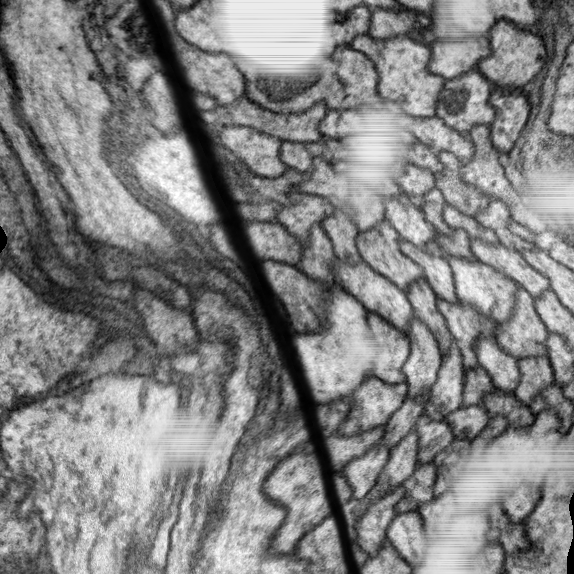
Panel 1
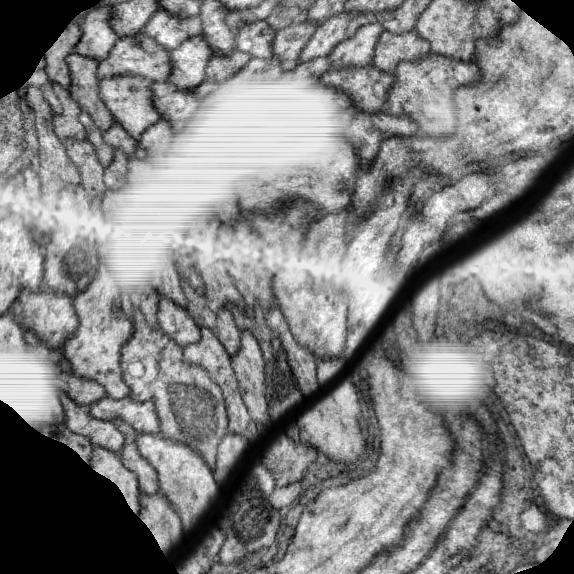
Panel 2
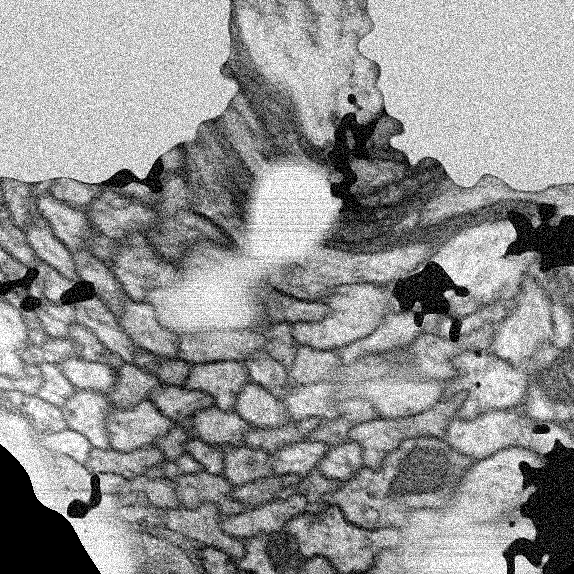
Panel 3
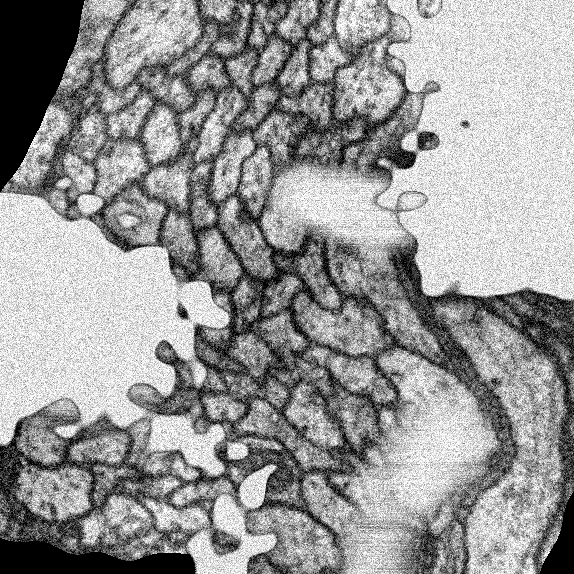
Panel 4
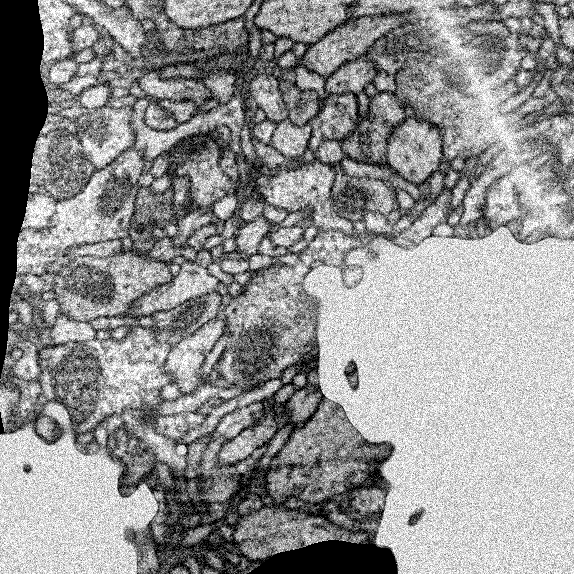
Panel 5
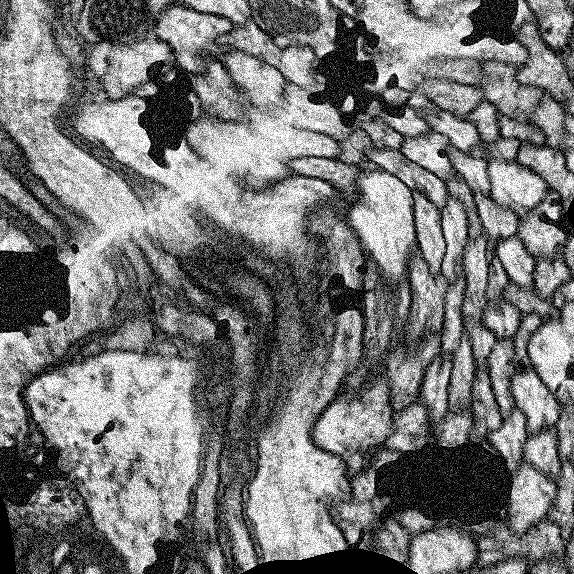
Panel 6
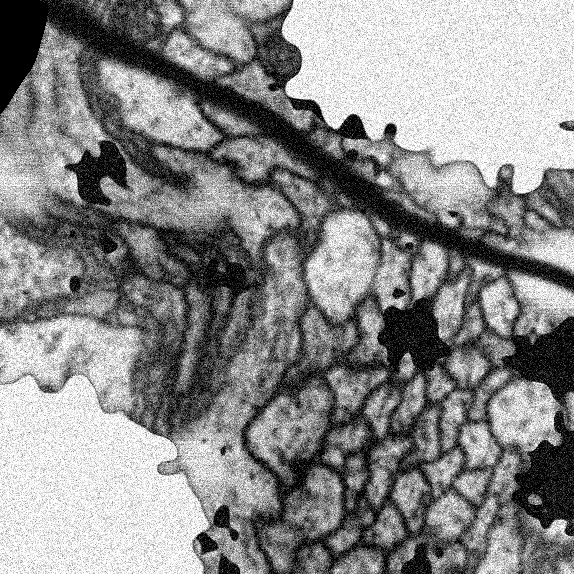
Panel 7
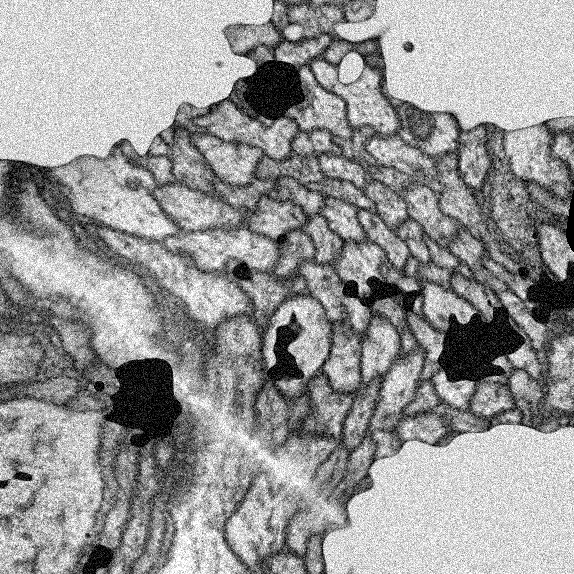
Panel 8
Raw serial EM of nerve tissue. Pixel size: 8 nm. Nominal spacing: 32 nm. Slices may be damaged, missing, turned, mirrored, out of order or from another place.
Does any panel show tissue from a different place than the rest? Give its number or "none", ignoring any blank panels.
5

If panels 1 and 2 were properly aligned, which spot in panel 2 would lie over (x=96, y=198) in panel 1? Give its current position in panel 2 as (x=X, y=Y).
(x=413, y=452)

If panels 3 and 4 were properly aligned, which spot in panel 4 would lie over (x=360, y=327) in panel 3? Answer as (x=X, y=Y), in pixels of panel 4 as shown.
(x=341, y=341)

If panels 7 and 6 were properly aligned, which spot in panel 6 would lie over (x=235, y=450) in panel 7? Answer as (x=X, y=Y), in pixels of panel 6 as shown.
(x=300, y=447)

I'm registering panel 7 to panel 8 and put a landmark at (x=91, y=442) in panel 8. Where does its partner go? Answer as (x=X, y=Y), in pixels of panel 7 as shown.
(x=123, y=363)

